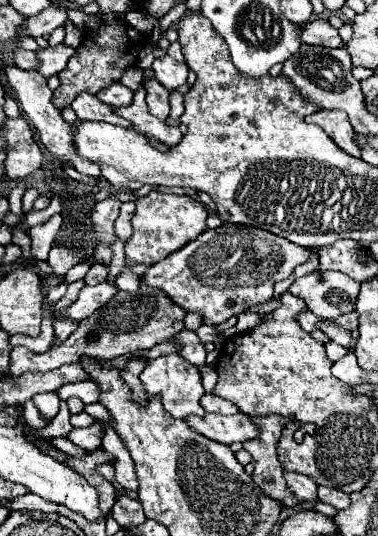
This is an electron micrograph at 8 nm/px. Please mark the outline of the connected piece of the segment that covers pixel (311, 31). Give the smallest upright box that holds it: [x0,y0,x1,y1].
[302,19,344,47]

